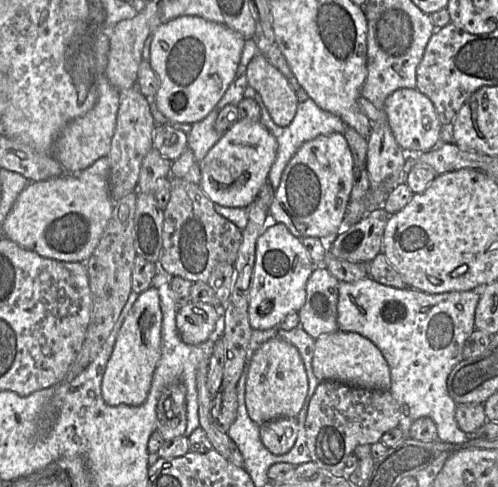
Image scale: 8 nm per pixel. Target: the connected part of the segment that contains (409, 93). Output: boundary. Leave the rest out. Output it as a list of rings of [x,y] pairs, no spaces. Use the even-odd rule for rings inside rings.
[[[401,88],[385,101],[384,112],[396,142],[406,153],[423,153],[441,143],[442,123],[432,101],[417,88]]]

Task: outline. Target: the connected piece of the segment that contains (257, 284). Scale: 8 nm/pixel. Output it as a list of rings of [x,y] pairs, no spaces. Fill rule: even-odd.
[[[269,221],[256,242],[256,259],[249,292],[249,322],[252,329],[279,327],[290,313],[302,308],[306,300],[306,284],[315,264],[299,238],[282,223]]]

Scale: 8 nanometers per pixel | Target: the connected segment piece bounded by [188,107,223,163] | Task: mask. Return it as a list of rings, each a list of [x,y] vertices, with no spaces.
[[[215,107],[203,120],[192,124],[192,129],[188,134],[188,148],[194,153],[198,163],[204,159],[223,135],[215,129],[215,122],[220,110],[222,109]]]

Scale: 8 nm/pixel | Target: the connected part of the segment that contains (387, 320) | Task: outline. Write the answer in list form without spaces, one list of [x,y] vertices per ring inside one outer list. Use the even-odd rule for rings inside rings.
[[[366,277],[353,283],[339,282],[337,303],[338,331],[355,332],[369,339],[382,353],[390,369],[390,392],[399,406],[399,428],[404,438],[412,423],[421,418],[431,418],[437,428],[438,440],[454,446],[465,446],[470,435],[462,431],[455,419],[457,404],[447,389],[447,379],[452,369],[463,358],[463,347],[475,330],[475,311],[480,299],[480,289],[427,294],[413,288],[398,289],[383,285]]]

